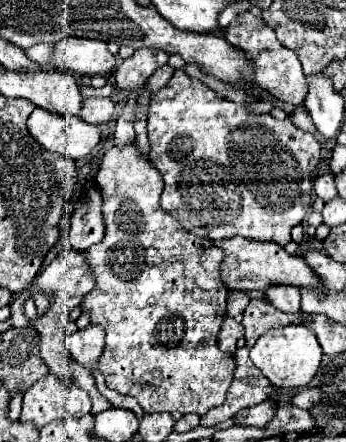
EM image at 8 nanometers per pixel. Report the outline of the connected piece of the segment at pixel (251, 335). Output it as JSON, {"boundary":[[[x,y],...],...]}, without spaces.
{"boundary":[[[251,300],[249,306],[243,312],[243,326],[245,326],[245,340],[247,346],[253,346],[255,340],[271,330],[271,328],[281,328],[287,324],[297,324],[303,318],[303,312],[297,314],[285,314],[273,308],[271,304],[263,300]]]}

